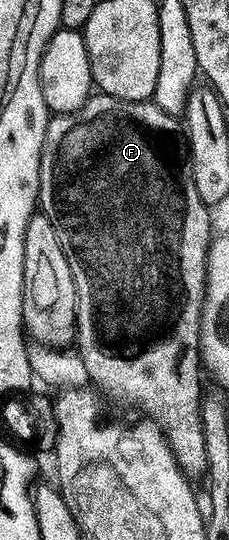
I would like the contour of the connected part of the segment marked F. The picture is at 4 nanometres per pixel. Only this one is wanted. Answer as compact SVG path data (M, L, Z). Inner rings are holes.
M97 92L88 98L88 102L76 113L57 113L49 120L46 127L46 139L44 140L44 150L40 160L40 200L39 208L48 216L50 223L54 223L54 231L58 231L58 243L62 243L62 251L66 251L66 259L70 263L70 272L74 274L74 287L76 288L76 338L78 340L78 352L80 358L86 363L86 371L93 382L97 381L101 389L109 393L112 397L117 397L124 405L133 405L136 409L141 409L143 416L147 420L153 421L164 433L164 438L168 441L172 449L174 459L180 465L182 472L190 479L197 479L208 469L208 437L204 434L204 413L200 410L200 373L202 374L202 358L200 356L200 310L204 307L204 286L206 284L206 266L208 264L208 246L213 238L210 219L208 218L209 206L199 197L198 190L194 185L194 175L191 173L191 163L189 161L189 150L186 148L185 138L182 136L182 125L177 118L166 114L159 109L153 100L151 101L123 101L114 99L110 95Z

